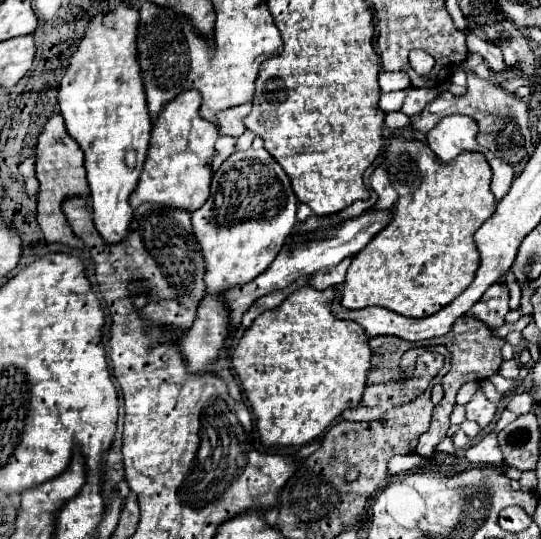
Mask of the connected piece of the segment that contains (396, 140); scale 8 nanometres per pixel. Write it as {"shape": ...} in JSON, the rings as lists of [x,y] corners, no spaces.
{"shape":[[[391,135],[387,139],[383,157],[389,181],[399,197],[391,207],[391,219],[385,229],[381,229],[381,233],[377,233],[377,237],[357,253],[357,257],[353,257],[343,283],[341,305],[347,309],[379,305],[405,317],[427,317],[451,303],[475,277],[479,253],[473,243],[473,233],[495,211],[495,195],[489,189],[491,169],[487,159],[473,151],[457,155],[453,163],[441,163],[427,143],[403,135]]]}

